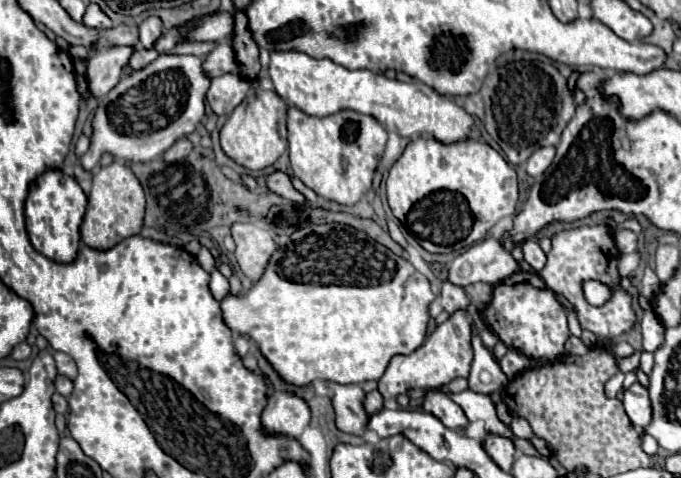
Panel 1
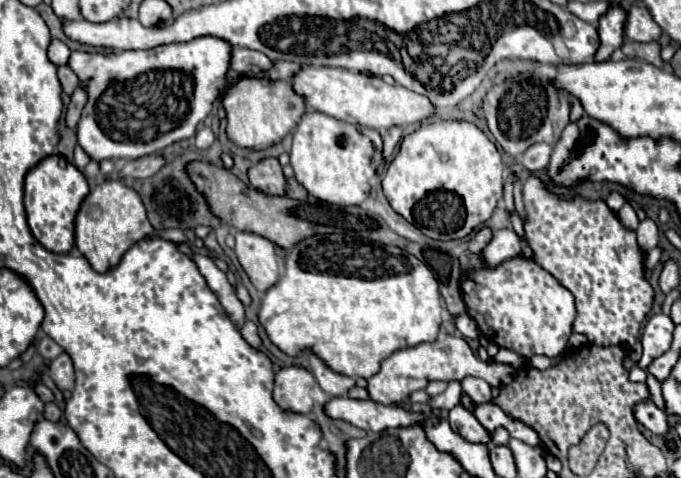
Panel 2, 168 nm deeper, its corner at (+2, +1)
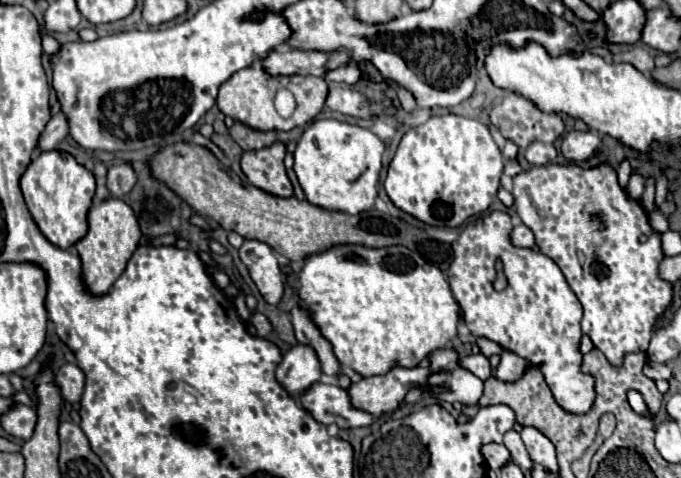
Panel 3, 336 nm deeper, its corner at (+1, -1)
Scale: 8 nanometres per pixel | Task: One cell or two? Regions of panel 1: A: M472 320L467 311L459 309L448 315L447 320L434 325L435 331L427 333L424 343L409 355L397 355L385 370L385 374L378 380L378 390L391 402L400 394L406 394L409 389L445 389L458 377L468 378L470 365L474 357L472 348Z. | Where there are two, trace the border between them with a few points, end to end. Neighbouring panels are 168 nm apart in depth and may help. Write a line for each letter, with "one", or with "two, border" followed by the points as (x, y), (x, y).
A: one

